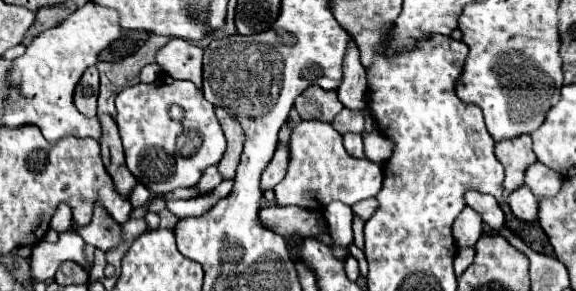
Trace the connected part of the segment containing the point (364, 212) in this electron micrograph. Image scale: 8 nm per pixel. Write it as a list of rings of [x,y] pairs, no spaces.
[[[364,199],[356,205],[352,205],[352,211],[362,219],[362,221],[368,221],[372,215],[374,215],[374,209],[378,207],[378,199]]]

